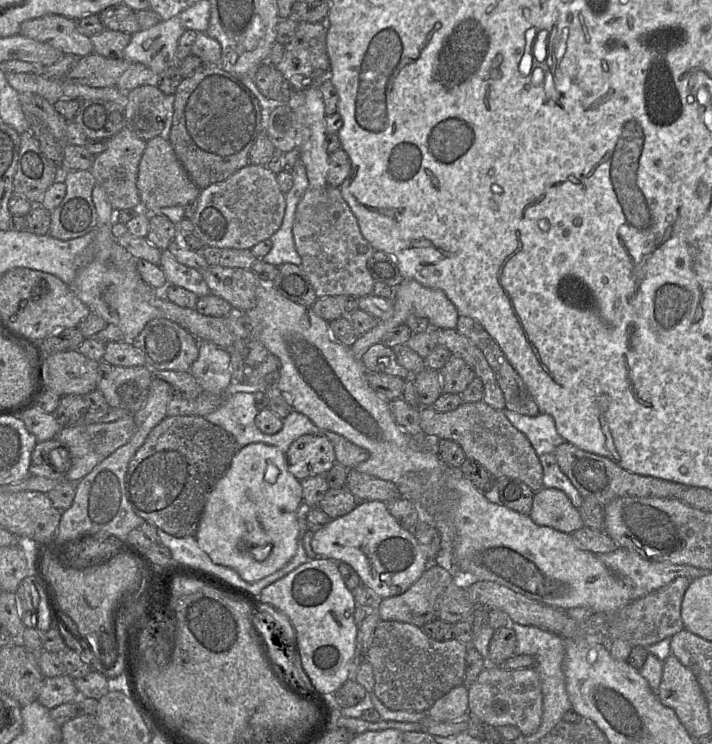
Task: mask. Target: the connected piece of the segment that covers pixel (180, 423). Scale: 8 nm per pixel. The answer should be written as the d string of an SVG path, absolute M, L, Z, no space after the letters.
M166 416L129 462L125 487L132 509L145 522L171 536L195 536L209 494L239 450L230 432L205 417Z

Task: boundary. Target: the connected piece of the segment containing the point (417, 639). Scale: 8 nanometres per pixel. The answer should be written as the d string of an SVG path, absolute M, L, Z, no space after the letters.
M380 621L367 653L373 667L375 695L391 710L427 713L437 700L463 685L468 646L454 638L436 641L409 623Z

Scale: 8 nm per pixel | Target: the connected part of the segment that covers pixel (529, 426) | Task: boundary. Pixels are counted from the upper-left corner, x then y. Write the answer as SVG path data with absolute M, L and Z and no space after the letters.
M508 409L502 412L510 423L526 436L537 456L553 454L559 445L566 442L558 434L554 419L549 414L539 413L530 417Z

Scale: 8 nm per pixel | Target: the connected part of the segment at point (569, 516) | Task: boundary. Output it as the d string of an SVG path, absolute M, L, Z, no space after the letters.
M545 488L534 493L530 519L539 526L572 534L584 526L579 510L561 490Z

